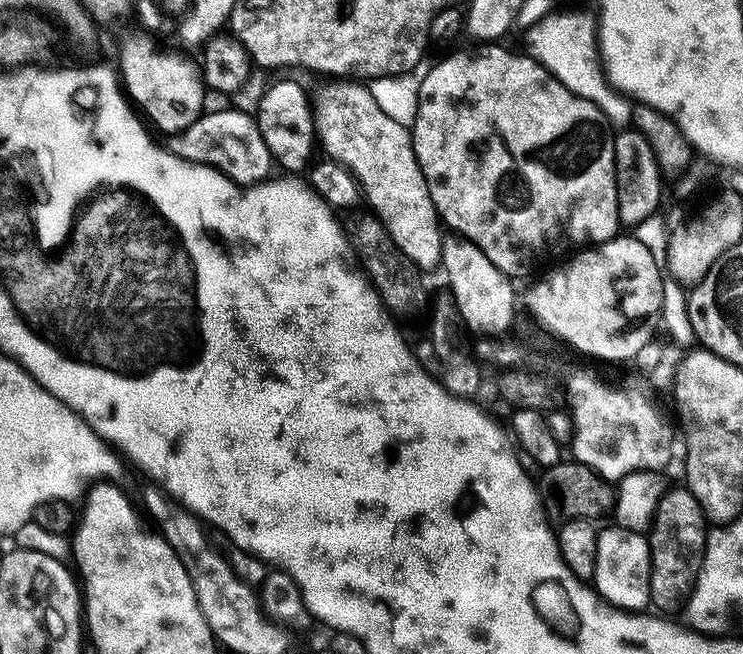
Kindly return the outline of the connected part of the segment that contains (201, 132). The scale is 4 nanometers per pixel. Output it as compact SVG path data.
M235 107L222 110L221 113L205 112L198 117L185 132L175 133L171 137L170 150L178 158L194 164L208 164L222 175L241 186L262 184L269 179L274 169L274 161L255 119L244 112L236 112Z

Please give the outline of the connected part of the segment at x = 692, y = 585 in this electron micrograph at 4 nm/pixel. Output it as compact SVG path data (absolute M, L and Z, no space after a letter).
M669 487L665 491L664 497L658 502L656 513L652 519L652 527L648 529L646 535L650 546L650 594L652 595L651 607L664 612L679 613L684 605L688 603L688 597L696 589L696 579L700 574L700 567L704 562L704 547L708 541L708 530L710 521L704 514L704 508L694 498L694 494L689 492L687 487Z

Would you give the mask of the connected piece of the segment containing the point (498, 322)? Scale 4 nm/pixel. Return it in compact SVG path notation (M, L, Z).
M448 234L444 236L442 246L442 272L448 275L448 284L452 287L451 303L458 313L459 319L464 320L473 328L488 338L496 338L512 324L512 319L516 316L516 300L518 304L518 292L512 289L513 281L462 236Z

